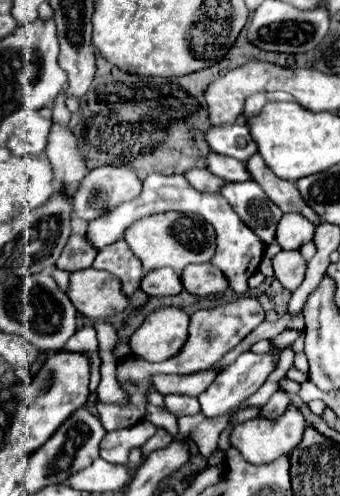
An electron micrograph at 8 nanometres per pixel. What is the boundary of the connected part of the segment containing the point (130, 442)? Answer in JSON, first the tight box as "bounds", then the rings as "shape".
{"bounds":[101,422,157,464],"shape":[[[141,422],[131,428],[123,428],[117,432],[107,432],[101,440],[101,456],[109,462],[127,464],[127,456],[133,448],[143,446],[145,438],[151,438],[153,432],[157,432],[157,426],[151,422]]]}

